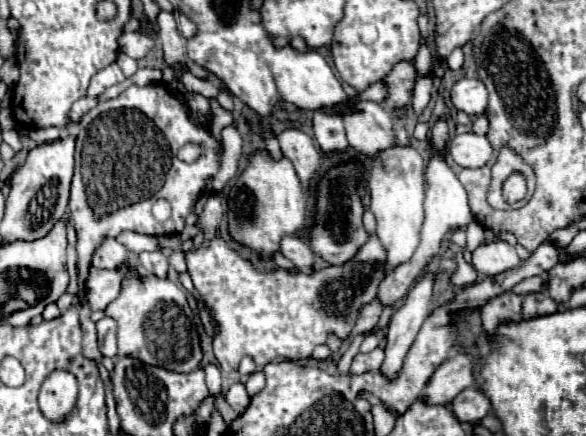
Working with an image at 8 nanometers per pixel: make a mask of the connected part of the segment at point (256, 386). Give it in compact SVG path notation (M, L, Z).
M255 371L253 375L249 375L249 379L245 383L247 394L249 397L257 395L265 387L265 375L261 371Z

